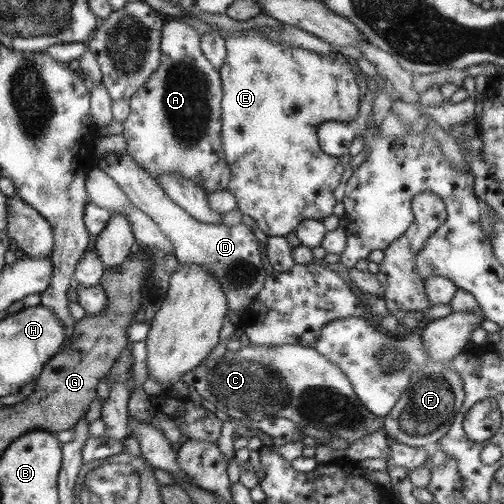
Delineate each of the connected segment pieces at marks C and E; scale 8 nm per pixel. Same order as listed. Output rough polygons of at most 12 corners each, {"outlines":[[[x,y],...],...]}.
{"outlines":[[[242,347],[183,374],[233,420],[351,444],[379,428],[315,349]],[[232,31],[225,190],[267,237],[331,216],[348,58]]]}

